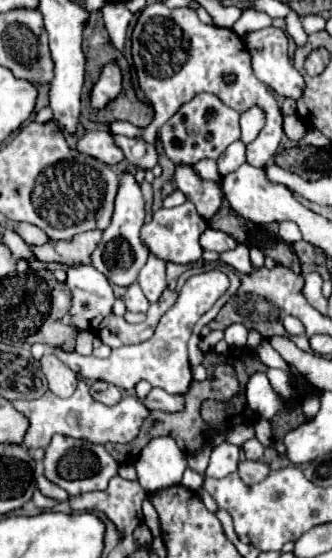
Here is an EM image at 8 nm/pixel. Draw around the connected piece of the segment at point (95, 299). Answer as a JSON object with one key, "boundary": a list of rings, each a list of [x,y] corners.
{"boundary":[[[72,266],[66,274],[66,286],[72,296],[68,324],[78,330],[96,330],[114,306],[114,294],[108,278],[94,266]]]}

